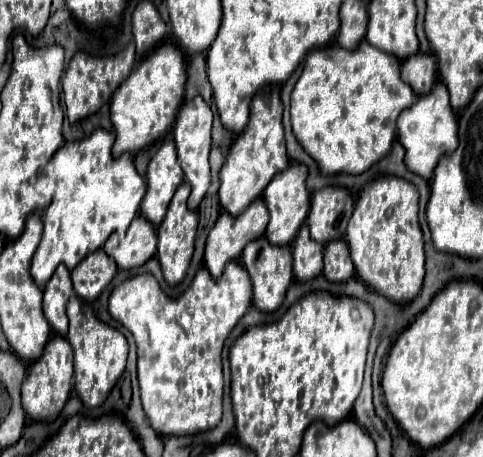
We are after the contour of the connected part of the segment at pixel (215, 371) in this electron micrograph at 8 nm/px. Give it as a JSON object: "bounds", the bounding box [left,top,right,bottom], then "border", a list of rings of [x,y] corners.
{"bounds":[108,262,252,436],"border":[[[228,262],[226,268],[224,268],[224,274],[220,280],[212,280],[212,276],[208,274],[206,268],[200,268],[192,286],[176,300],[170,300],[158,286],[156,278],[152,274],[140,274],[140,276],[134,276],[126,282],[122,282],[120,286],[114,288],[114,292],[110,294],[110,302],[108,302],[108,310],[110,310],[110,316],[114,320],[118,320],[122,326],[126,326],[134,340],[136,340],[136,346],[138,346],[138,382],[140,382],[140,398],[142,398],[142,408],[144,408],[144,414],[148,416],[148,424],[152,424],[154,432],[160,434],[160,436],[190,436],[190,434],[198,434],[198,432],[206,432],[210,428],[214,428],[220,418],[222,418],[222,348],[224,348],[224,342],[228,338],[228,334],[232,332],[232,328],[238,324],[238,320],[248,312],[252,304],[252,282],[248,278],[248,272],[244,272],[242,264],[238,262]]]}

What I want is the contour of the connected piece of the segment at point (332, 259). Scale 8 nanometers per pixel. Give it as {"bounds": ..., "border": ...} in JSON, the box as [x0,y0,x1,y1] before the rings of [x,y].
{"bounds":[324,240,354,282],"border":[[[332,240],[324,248],[324,278],[330,282],[346,282],[354,276],[354,264],[344,240]]]}

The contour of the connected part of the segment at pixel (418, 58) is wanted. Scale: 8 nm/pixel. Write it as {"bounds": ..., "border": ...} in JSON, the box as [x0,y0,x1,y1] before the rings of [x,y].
{"bounds":[402,54,436,96],"border":[[[414,54],[402,62],[402,80],[412,86],[412,90],[422,96],[436,84],[436,60],[430,54]]]}

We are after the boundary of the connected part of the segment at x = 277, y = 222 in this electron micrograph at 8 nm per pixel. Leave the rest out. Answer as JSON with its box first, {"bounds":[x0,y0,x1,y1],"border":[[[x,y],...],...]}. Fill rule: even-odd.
{"bounds":[264,162,310,244],"border":[[[292,162],[284,172],[276,174],[268,188],[264,190],[264,200],[270,210],[270,222],[266,228],[266,238],[272,240],[272,244],[290,244],[292,236],[300,230],[300,224],[304,224],[310,208],[310,192],[306,188],[306,176],[308,168],[304,164]]]}

